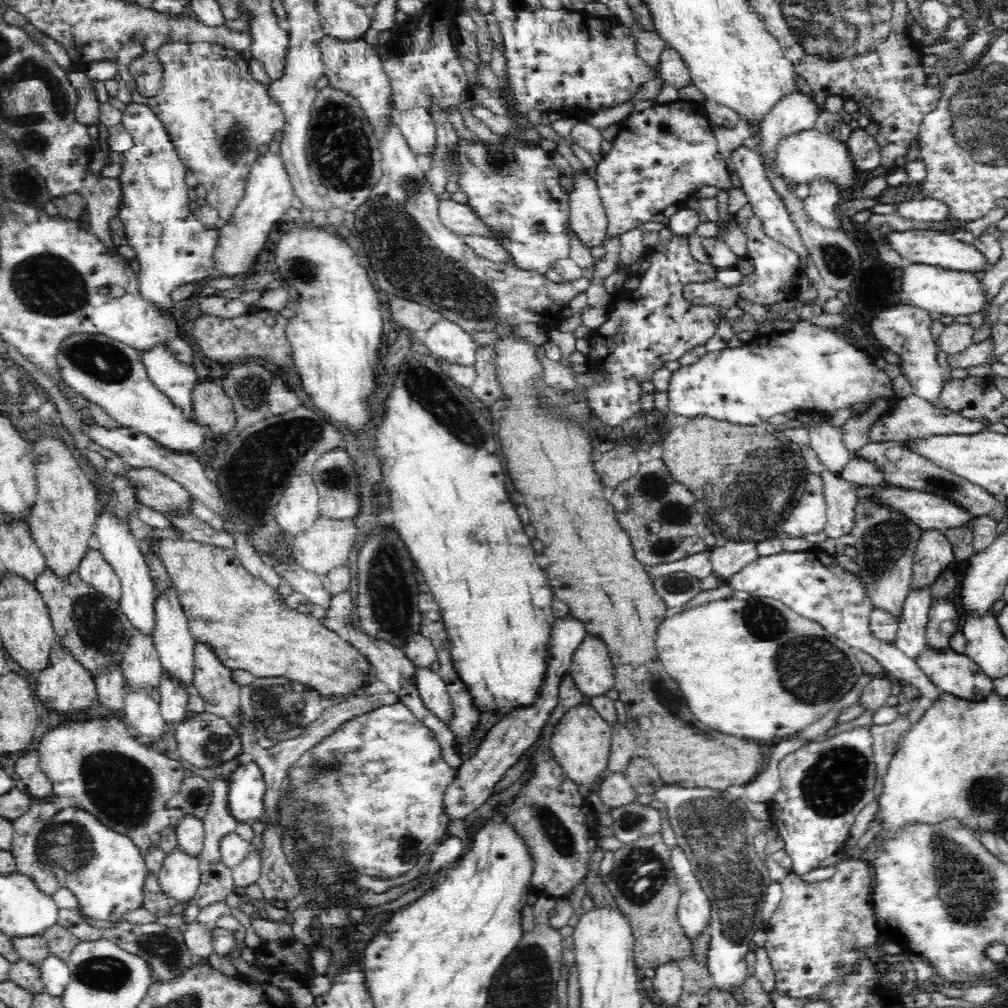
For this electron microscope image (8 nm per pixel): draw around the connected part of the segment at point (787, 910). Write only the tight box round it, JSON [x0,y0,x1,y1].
[765,858,879,998]

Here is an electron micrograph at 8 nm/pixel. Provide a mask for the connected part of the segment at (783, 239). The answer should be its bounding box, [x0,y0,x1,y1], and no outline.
[730,143,809,262]

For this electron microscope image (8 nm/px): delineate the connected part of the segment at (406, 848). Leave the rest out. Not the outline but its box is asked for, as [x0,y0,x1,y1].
[287,701,455,878]

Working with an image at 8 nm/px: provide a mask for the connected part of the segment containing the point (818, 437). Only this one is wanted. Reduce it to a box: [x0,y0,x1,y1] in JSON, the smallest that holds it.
[809,422,852,475]

